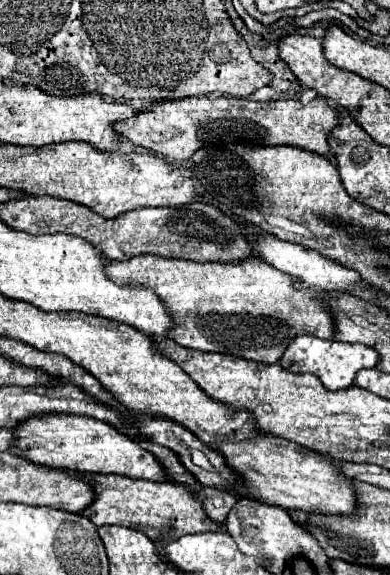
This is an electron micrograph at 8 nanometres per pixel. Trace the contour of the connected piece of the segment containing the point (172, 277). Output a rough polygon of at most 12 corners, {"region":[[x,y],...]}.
{"region":[[257,256],[109,260],[167,306],[185,348],[277,364],[333,338],[323,292]]}

